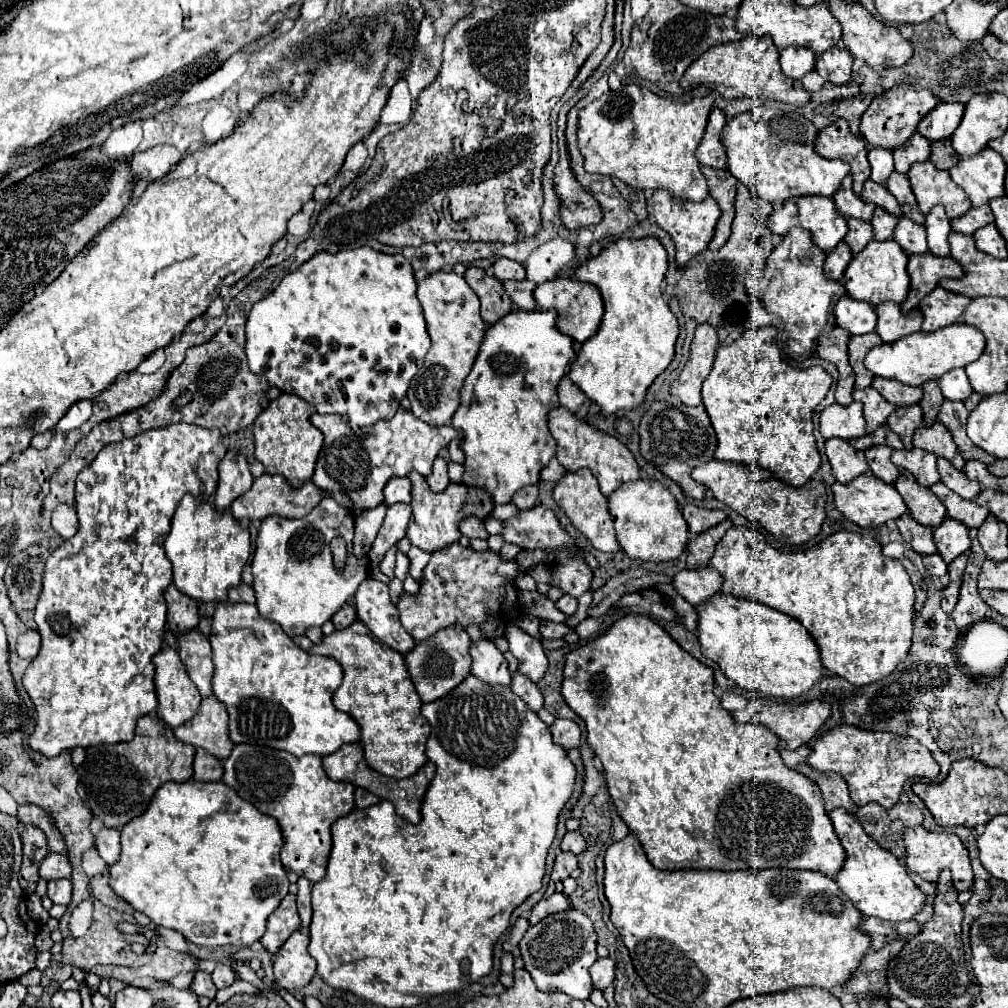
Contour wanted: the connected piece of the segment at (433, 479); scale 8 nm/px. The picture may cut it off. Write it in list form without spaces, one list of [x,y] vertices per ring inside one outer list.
[[[436,457],[434,471],[432,471],[432,475],[426,481],[428,481],[428,485],[430,485],[432,491],[446,489],[446,485],[450,483],[450,479],[448,479],[448,463],[442,457]]]

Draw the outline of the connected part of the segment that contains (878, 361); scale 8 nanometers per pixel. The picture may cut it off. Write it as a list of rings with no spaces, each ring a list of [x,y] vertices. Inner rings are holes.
[[[954,323],[934,333],[918,331],[908,335],[896,343],[882,343],[868,351],[864,365],[878,377],[896,379],[904,385],[920,387],[924,381],[940,379],[944,373],[956,367],[966,367],[968,363],[976,361],[984,353],[984,335],[966,323]]]

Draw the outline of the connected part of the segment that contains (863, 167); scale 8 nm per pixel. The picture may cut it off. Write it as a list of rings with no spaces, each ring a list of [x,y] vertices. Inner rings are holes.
[[[838,119],[830,127],[818,133],[814,151],[822,157],[834,157],[842,159],[852,167],[854,177],[854,193],[862,193],[864,181],[870,177],[870,163],[866,159],[866,141],[860,135],[852,135],[848,129],[848,123],[844,119]]]

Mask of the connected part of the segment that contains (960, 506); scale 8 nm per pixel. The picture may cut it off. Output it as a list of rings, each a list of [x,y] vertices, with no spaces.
[[[940,481],[934,483],[930,489],[932,489],[932,493],[944,503],[944,507],[946,507],[946,511],[948,511],[946,515],[948,515],[950,519],[960,521],[960,523],[966,525],[968,529],[972,529],[972,527],[978,529],[978,527],[986,521],[986,517],[990,515],[988,509],[982,509],[978,503],[966,501],[966,499],[958,497],[954,491],[946,489],[946,485],[942,485]]]

